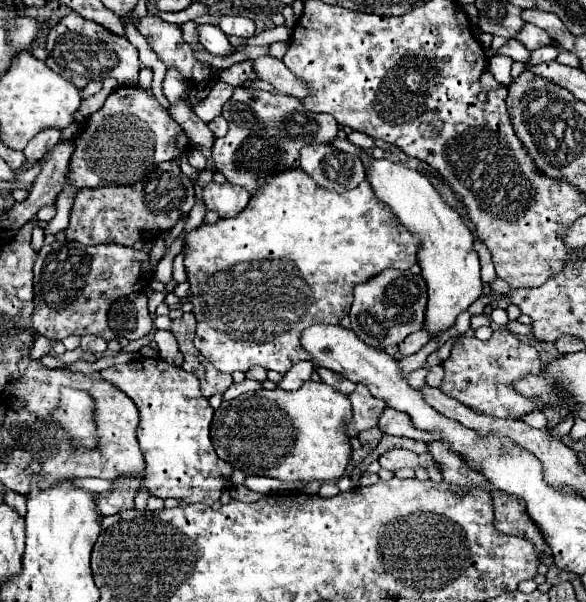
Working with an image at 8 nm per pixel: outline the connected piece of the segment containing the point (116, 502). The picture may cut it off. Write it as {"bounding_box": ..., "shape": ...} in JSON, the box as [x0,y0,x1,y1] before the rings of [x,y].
{"bounding_box":[98,477,140,515],"shape":[[[124,477],[114,483],[116,483],[114,491],[106,495],[98,495],[98,509],[102,515],[114,515],[118,511],[134,507],[134,495],[140,489],[140,481],[132,477]]]}

